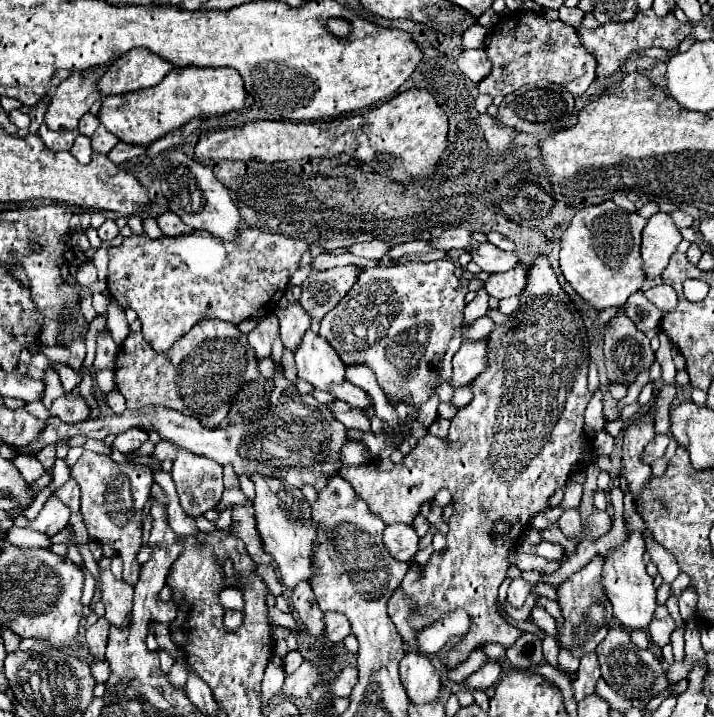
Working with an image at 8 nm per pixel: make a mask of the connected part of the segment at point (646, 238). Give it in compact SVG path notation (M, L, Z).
M656 213L648 219L642 231L642 259L646 265L646 279L654 279L664 271L680 241L682 235L670 213Z

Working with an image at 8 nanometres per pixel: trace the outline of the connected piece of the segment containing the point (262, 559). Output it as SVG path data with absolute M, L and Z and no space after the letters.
M236 505L234 509L238 509L238 511L232 511L234 535L244 541L246 551L248 551L248 555L252 557L252 561L256 565L260 565L260 563L270 565L272 563L272 555L266 553L264 547L262 547L262 539L260 539L260 533L256 529L254 507L252 505Z

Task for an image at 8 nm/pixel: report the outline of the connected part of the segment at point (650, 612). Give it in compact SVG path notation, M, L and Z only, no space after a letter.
M634 531L630 535L630 539L620 549L616 549L612 555L606 557L604 575L602 575L606 595L614 607L614 617L630 631L648 629L650 621L654 619L654 611L658 607L654 579L646 573L646 565L642 561L642 555L644 555L644 537L640 531Z

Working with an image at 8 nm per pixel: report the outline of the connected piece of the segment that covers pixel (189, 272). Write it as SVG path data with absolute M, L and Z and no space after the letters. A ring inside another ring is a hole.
M242 229L242 235L250 237L250 241L224 243L206 231L178 237L164 235L160 239L150 239L144 233L124 237L122 245L108 249L108 291L118 305L136 311L142 321L142 335L154 351L168 351L168 347L172 347L172 343L200 319L222 319L238 325L246 319L262 319L276 311L276 305L308 245L298 239L288 239L286 235L272 235L256 229Z

